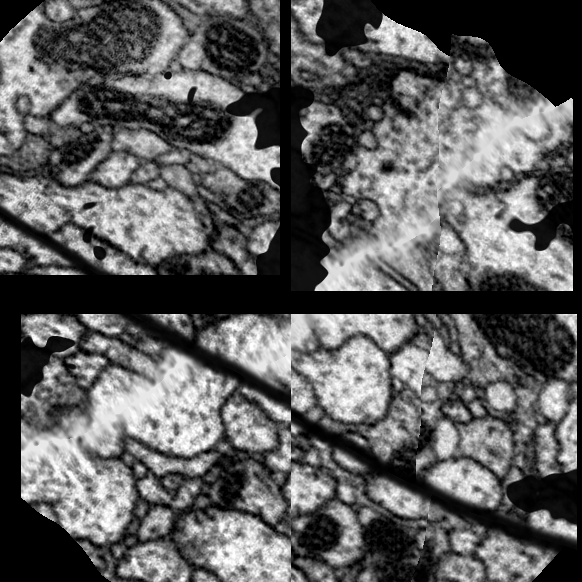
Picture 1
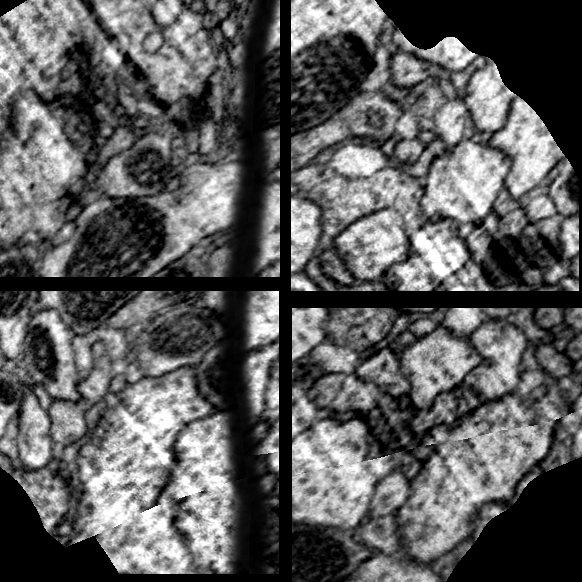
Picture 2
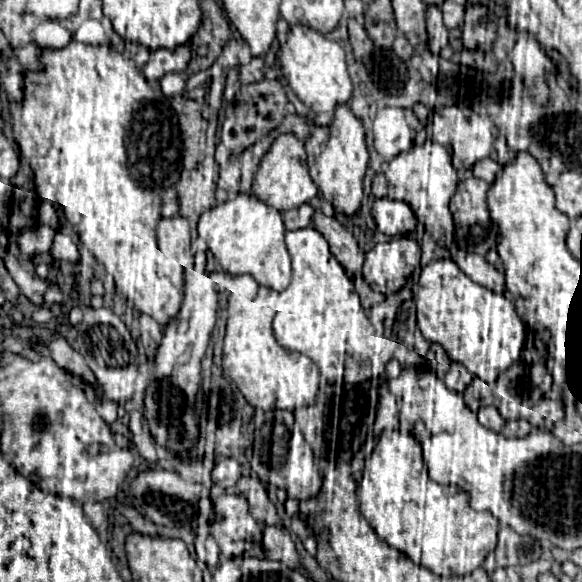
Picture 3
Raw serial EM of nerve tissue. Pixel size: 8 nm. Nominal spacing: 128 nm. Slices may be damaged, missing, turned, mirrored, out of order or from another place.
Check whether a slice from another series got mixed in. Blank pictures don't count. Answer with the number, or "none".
none

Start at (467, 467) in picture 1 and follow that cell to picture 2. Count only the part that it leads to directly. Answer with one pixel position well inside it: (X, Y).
(464, 181)

